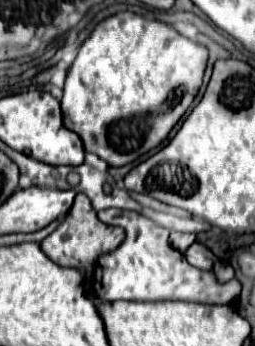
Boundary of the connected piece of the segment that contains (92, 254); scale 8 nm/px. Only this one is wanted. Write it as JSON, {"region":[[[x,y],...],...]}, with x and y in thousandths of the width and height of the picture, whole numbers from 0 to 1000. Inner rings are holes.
{"region":[[[306,558],[259,633],[227,650],[227,662],[212,673],[196,673],[180,691],[165,691],[157,714],[173,720],[173,737],[188,737],[188,749],[227,760],[235,772],[306,777],[322,795],[345,795],[361,783],[369,760],[384,754],[384,743],[424,725],[447,725],[471,708],[471,697],[486,697],[486,665],[400,645],[384,633],[353,575],[329,558]]]}

